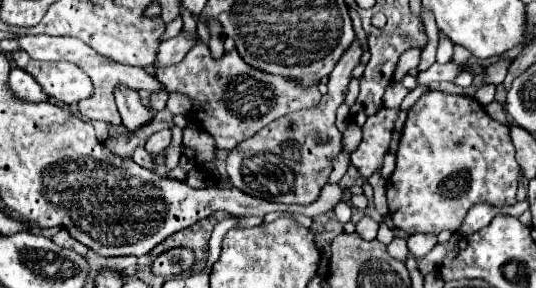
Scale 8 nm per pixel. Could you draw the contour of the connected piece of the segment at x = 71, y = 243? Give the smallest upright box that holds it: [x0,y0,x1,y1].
[53,229,89,255]

